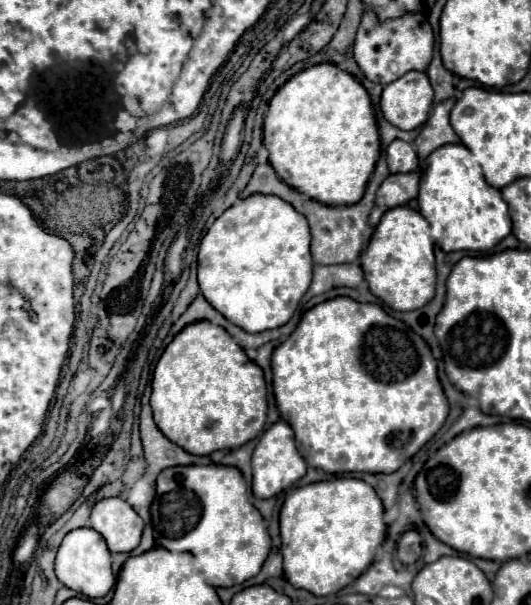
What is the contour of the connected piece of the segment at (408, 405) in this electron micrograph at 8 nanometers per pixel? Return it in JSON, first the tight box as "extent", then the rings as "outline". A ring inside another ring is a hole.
{"extent":[271,297,449,473],"outline":[[[335,297],[331,301],[315,305],[301,317],[301,321],[299,321],[297,329],[291,333],[291,337],[273,351],[271,367],[273,367],[273,393],[275,393],[275,401],[277,401],[281,419],[289,421],[289,425],[293,427],[297,449],[299,449],[301,457],[307,461],[307,465],[311,465],[315,469],[323,469],[325,473],[353,473],[353,471],[395,473],[407,459],[411,459],[441,429],[441,425],[449,413],[449,403],[447,403],[447,397],[445,397],[443,387],[437,377],[437,361],[433,359],[427,343],[415,331],[411,331],[403,321],[387,315],[375,303],[357,303],[349,297]]]}

